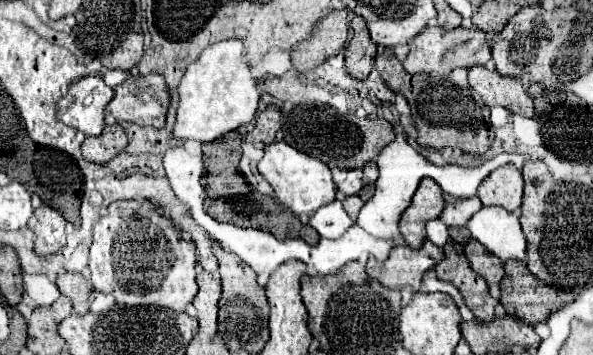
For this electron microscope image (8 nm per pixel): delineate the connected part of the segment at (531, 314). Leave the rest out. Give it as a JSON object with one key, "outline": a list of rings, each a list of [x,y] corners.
{"outline":[[[510,259],[504,263],[504,269],[506,273],[500,283],[500,303],[504,305],[508,315],[514,315],[524,321],[528,319],[532,321],[530,325],[536,325],[538,321],[544,321],[552,311],[558,311],[564,305],[556,289],[534,277],[524,261]]]}

